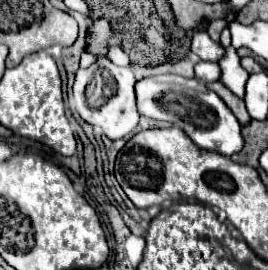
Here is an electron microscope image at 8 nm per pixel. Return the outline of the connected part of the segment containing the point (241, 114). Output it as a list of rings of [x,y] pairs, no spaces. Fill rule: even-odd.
[[[211,82],[211,84],[207,84],[207,88],[211,88],[229,108],[231,108],[231,112],[235,114],[235,118],[241,122],[241,124],[247,124],[251,118],[249,118],[249,114],[247,114],[247,110],[245,110],[245,102],[241,100],[241,98],[237,98],[231,90],[227,90],[221,82]]]

